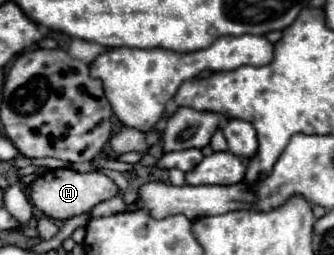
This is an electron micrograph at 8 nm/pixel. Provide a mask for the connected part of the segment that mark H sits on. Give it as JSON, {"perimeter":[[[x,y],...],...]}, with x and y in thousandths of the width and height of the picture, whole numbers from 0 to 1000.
{"perimeter":[[[210,655],[198,663],[162,663],[162,671],[138,671],[132,686],[120,686],[96,725],[90,725],[90,749],[96,749],[96,796],[144,851],[156,859],[180,859],[180,867],[198,867],[210,851],[228,851],[228,843],[251,843],[251,835],[269,835],[281,804],[317,788],[317,780],[335,780],[353,765],[353,733],[347,718],[317,694],[311,678],[299,671],[275,671],[275,678],[234,678]]]}

